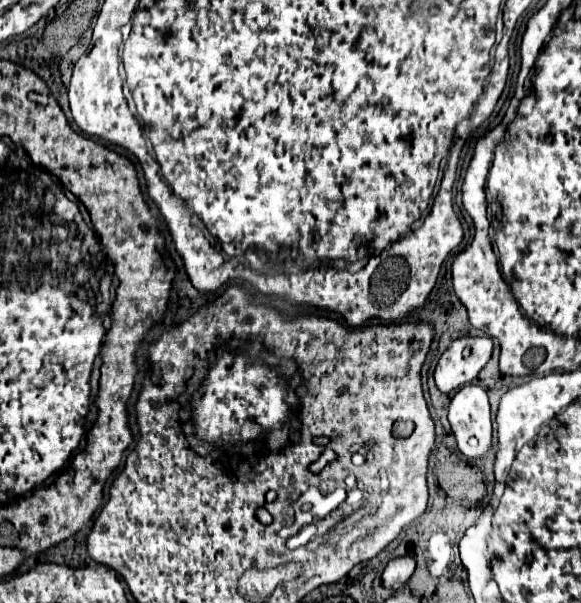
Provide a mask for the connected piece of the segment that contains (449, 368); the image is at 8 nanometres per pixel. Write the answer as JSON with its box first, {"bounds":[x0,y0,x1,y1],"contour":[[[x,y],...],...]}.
{"bounds":[435,336,493,394],"contour":[[[489,336],[481,338],[459,338],[441,356],[435,368],[435,384],[441,392],[449,394],[453,390],[471,384],[487,360],[491,358],[493,342]]]}

